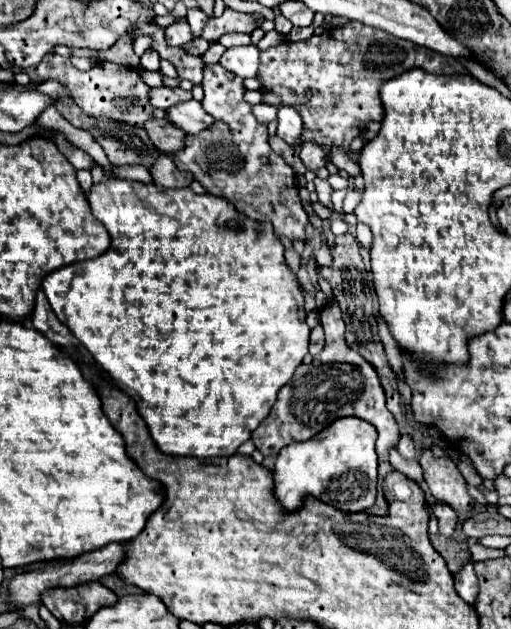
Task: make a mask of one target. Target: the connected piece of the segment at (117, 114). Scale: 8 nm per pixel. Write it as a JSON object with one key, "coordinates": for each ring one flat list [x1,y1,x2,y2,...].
{"coordinates":[[49,53,37,67,29,67,27,75,31,77,31,81,37,81,37,79,59,81,67,89,69,97,89,117,109,117,109,119,117,119,117,121,123,121,135,127,143,127,145,121,153,117,153,111,155,111,153,105,149,103,151,87,143,81,139,69,135,67,123,67,123,65,103,61,103,63,93,65,89,71,79,71,77,67,71,65,67,57]]}

